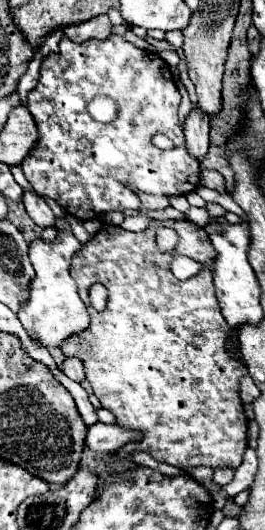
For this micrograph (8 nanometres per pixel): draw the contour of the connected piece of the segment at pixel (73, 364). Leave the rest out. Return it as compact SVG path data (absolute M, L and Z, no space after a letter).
M66 359L62 365L62 373L66 377L70 377L72 381L82 381L84 379L84 371L82 371L82 363L76 359Z

